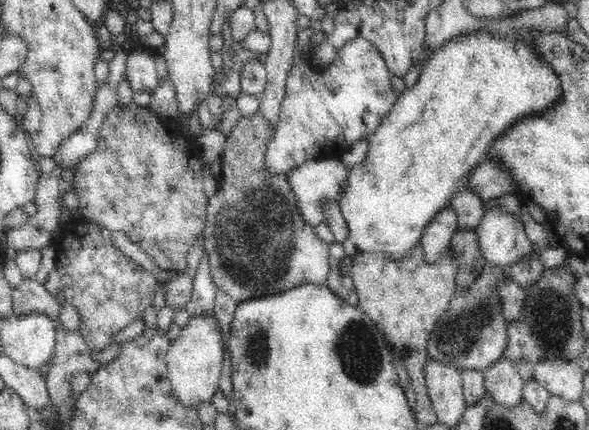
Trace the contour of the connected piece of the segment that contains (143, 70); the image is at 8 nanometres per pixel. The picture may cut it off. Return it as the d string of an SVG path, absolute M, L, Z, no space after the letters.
M134 51L126 61L126 78L135 92L154 92L159 85L155 70L155 52Z

